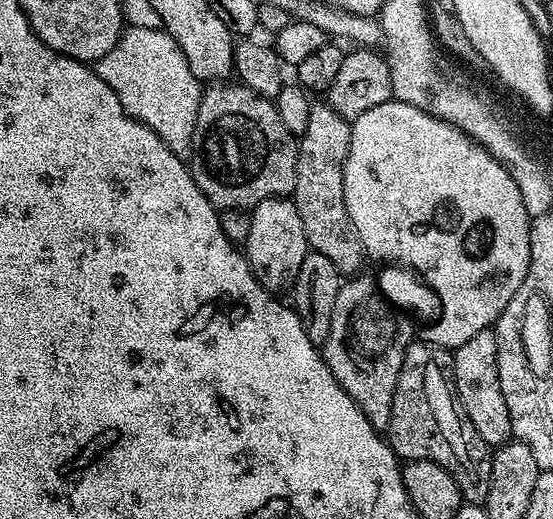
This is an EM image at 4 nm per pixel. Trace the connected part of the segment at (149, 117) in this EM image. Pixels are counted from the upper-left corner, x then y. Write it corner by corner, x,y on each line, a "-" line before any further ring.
138,27
125,29
120,43
110,52
106,52
106,56
102,56
100,61
95,63
94,69
97,76
106,80
110,88
114,88
122,108
130,117
150,127
175,154
184,156
192,150
202,83
194,76
194,72
190,72
190,64
186,64
186,56
182,56
182,48
178,48
178,44
170,37
167,30

